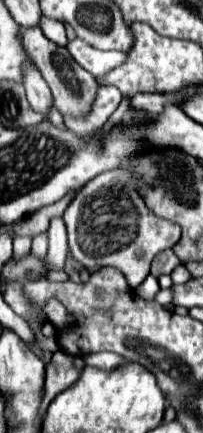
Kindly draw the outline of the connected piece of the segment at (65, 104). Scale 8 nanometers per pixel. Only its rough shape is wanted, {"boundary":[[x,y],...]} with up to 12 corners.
{"boundary":[[40,27],[24,47],[60,113],[88,113],[98,83]]}

